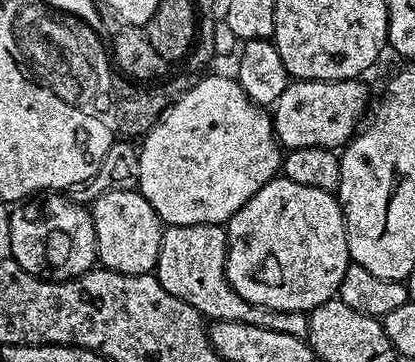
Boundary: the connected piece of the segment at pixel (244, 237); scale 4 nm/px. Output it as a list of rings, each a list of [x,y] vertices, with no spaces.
[[[282,177],[270,179],[254,197],[249,201],[245,201],[245,205],[241,205],[241,209],[237,209],[235,216],[228,219],[225,224],[225,277],[229,281],[229,285],[238,295],[245,297],[245,301],[267,307],[270,311],[302,311],[309,313],[317,305],[336,298],[339,294],[341,277],[345,277],[345,269],[350,262],[347,223],[343,220],[343,209],[339,206],[338,198],[329,191],[309,189],[309,185],[297,185],[297,181],[289,181]]]

